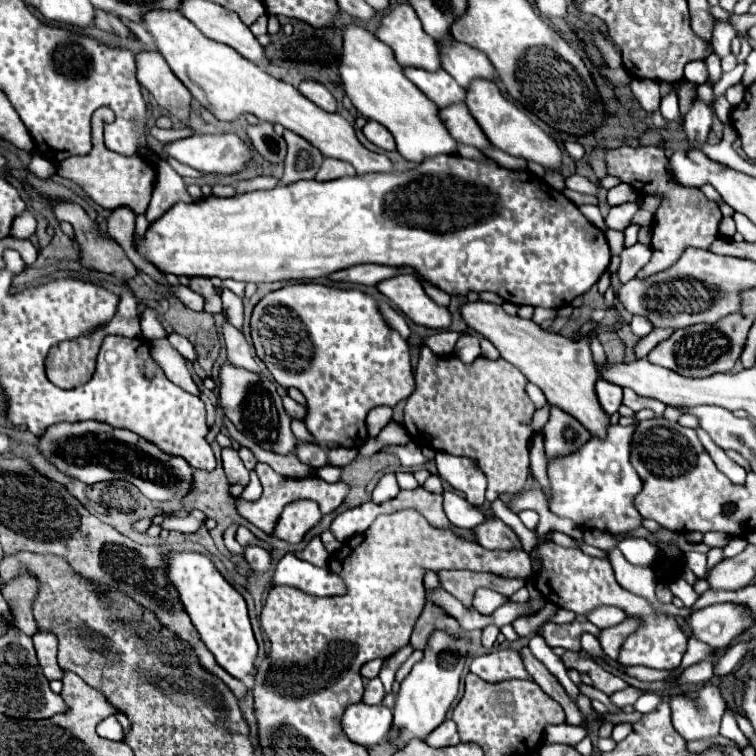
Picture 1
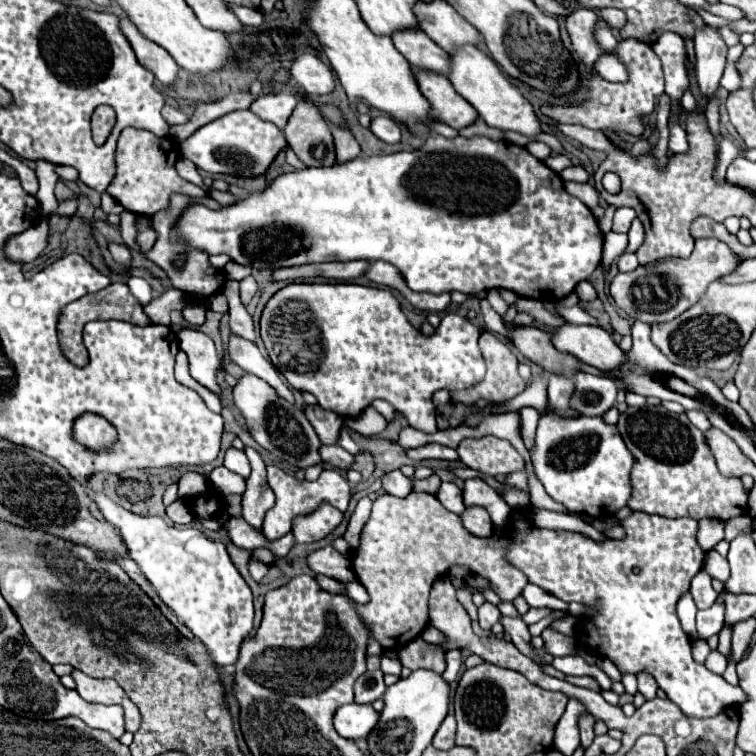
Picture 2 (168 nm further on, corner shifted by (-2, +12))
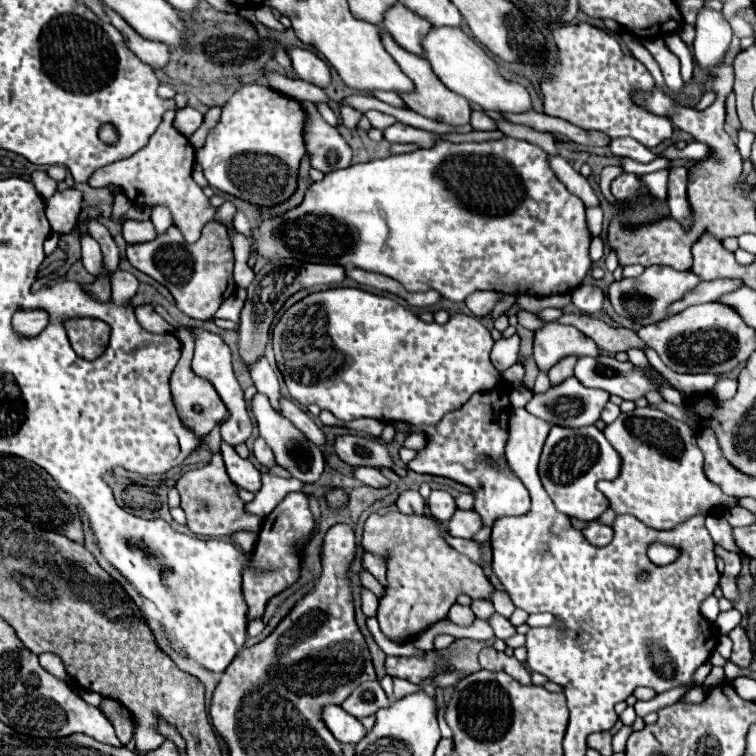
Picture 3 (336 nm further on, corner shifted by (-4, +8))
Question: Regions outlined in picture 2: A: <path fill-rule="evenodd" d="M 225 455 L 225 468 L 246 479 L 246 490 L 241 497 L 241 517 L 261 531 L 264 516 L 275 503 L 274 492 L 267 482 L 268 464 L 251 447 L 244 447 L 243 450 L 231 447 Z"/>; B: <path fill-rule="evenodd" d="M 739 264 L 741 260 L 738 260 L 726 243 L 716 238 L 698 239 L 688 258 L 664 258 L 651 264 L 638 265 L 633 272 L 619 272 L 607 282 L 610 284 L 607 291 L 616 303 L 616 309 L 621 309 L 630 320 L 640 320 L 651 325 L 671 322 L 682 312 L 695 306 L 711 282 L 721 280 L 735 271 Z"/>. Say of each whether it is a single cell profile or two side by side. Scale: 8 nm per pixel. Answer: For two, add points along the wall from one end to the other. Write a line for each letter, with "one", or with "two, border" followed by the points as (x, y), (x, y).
A: two, border (243, 450), (250, 467), (250, 472), (246, 479)
B: one

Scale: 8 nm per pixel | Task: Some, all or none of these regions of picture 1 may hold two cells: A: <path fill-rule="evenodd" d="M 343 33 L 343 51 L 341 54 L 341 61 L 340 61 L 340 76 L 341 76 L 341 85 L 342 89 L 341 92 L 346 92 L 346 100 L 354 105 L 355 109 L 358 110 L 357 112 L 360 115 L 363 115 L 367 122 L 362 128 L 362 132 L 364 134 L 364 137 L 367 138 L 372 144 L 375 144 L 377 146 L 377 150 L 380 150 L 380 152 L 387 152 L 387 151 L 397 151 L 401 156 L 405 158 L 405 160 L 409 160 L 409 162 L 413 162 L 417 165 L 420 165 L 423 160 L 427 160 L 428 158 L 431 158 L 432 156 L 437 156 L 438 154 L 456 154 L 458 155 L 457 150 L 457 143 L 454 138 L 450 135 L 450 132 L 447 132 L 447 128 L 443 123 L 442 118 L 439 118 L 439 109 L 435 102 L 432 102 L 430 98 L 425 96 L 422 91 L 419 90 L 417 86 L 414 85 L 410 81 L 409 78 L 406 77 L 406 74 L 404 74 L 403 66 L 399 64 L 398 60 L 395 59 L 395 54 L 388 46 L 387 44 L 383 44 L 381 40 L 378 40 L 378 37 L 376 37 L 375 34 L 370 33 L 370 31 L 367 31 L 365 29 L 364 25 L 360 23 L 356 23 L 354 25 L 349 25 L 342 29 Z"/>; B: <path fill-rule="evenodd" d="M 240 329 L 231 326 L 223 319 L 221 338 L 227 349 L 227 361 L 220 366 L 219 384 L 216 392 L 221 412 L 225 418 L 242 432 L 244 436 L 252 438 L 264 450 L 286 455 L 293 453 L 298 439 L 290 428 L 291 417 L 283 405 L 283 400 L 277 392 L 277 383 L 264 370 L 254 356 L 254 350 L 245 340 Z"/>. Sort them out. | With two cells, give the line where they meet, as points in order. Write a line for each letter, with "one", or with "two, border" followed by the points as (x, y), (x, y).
A: two, border (367, 119), (380, 122), (389, 131), (394, 140), (396, 150)
B: two, border (227, 361), (236, 366), (244, 367), (247, 370), (260, 371), (262, 368)

